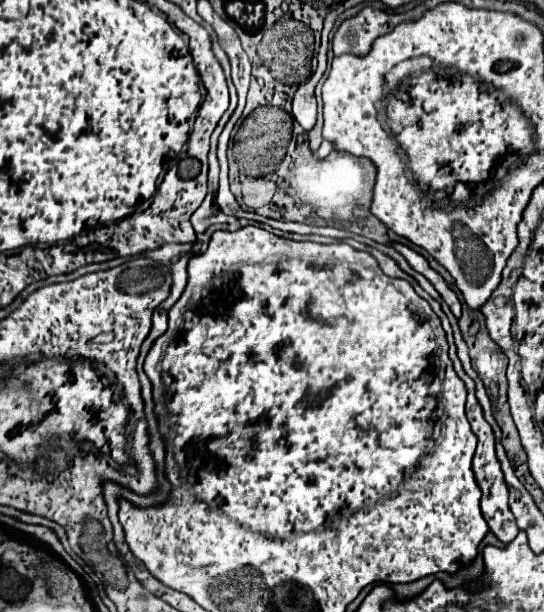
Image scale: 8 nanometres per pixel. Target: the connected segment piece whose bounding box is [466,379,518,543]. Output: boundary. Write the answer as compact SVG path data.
M468 379L466 381L466 387L468 387L468 401L466 401L466 417L472 425L472 431L476 433L478 437L478 447L476 447L476 453L474 453L474 461L472 461L472 469L474 469L474 475L476 475L476 481L482 489L482 515L490 527L490 531L502 541L502 543L508 543L512 541L516 535L518 535L518 529L516 529L516 521L512 521L512 511L508 509L508 485L504 481L504 473L500 469L500 461L496 457L496 449L494 449L494 431L490 427L490 423L484 419L484 413L482 413L482 407L476 399L476 393L474 393L474 381Z

